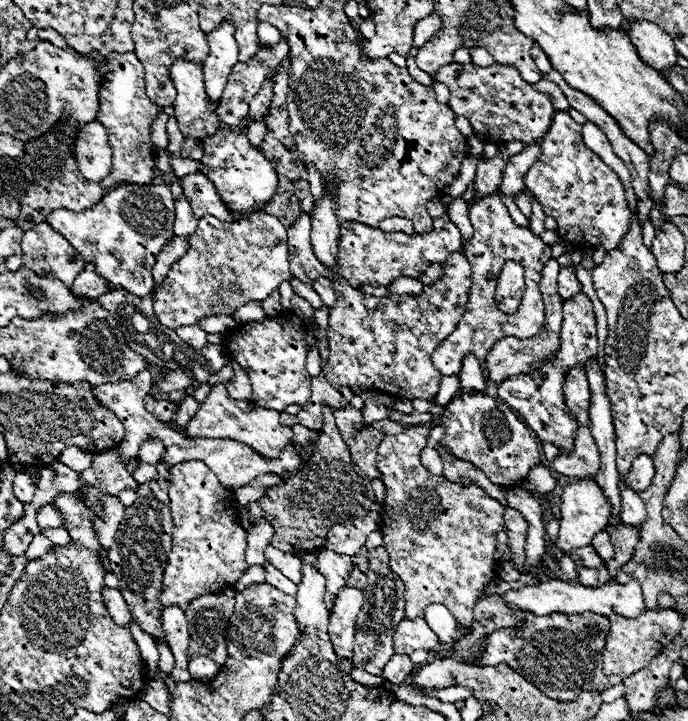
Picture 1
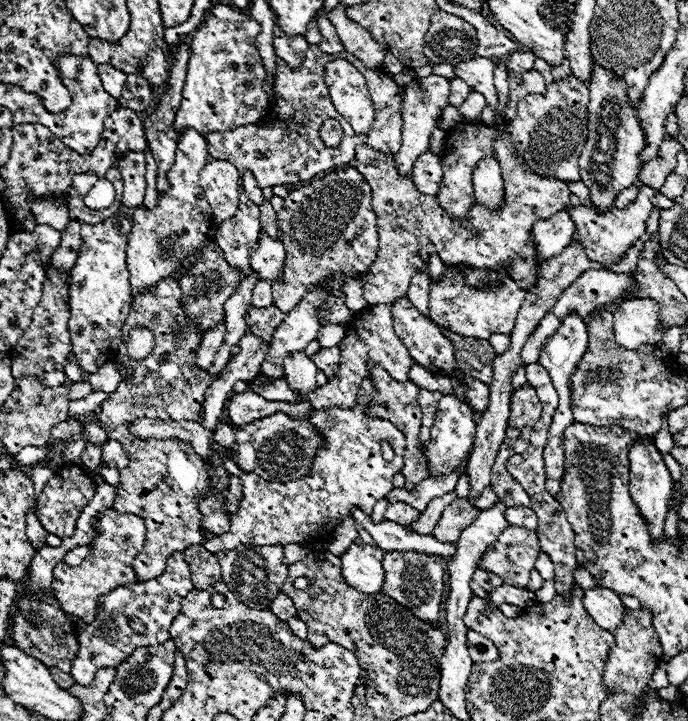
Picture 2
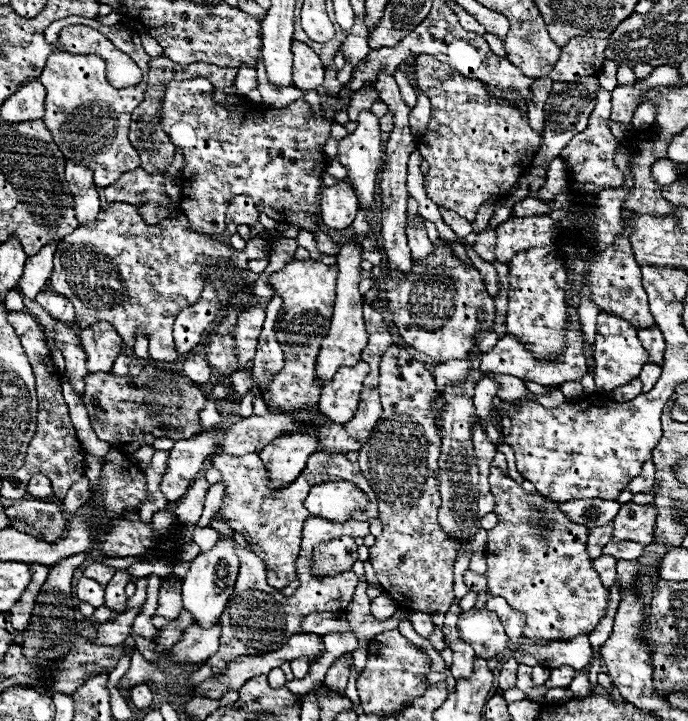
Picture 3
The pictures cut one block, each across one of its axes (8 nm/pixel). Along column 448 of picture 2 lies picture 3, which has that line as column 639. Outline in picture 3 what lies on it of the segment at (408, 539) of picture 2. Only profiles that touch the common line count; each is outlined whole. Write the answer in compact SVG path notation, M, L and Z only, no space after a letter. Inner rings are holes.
M610 542L610 546L604 546L602 554L614 556L616 560L636 560L642 556L644 546L638 542Z

